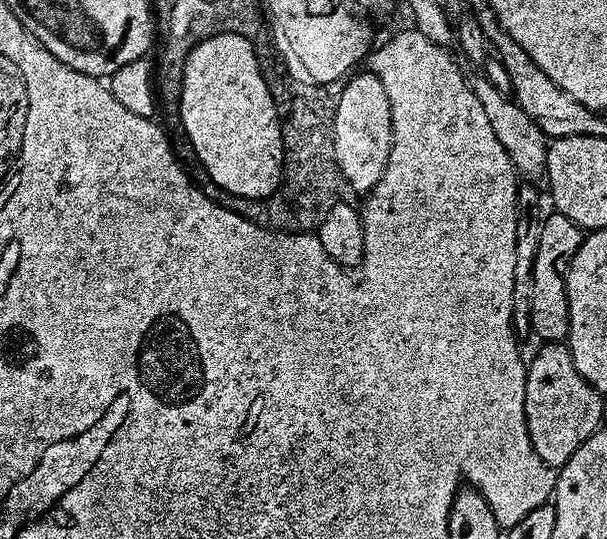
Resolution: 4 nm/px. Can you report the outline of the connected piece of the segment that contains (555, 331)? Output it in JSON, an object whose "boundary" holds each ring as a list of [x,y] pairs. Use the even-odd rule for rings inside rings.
{"boundary":[[[558,213],[546,216],[541,225],[541,241],[537,241],[537,257],[533,261],[533,293],[531,294],[531,331],[543,343],[566,340],[569,329],[566,270],[571,258],[583,244],[584,228]]]}

